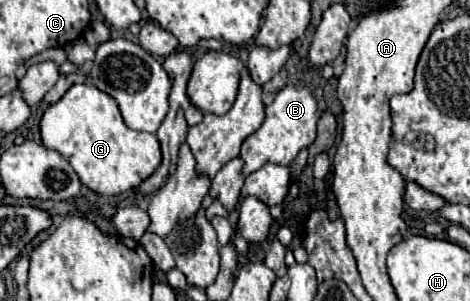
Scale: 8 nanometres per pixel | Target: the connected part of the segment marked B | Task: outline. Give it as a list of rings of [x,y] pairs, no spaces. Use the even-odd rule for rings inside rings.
[[[285,86],[277,92],[275,100],[265,108],[265,122],[263,126],[251,134],[243,146],[241,146],[241,158],[245,160],[243,174],[251,174],[257,168],[273,162],[287,166],[303,148],[309,148],[315,142],[317,134],[317,100],[313,98],[311,90],[307,86]]]

